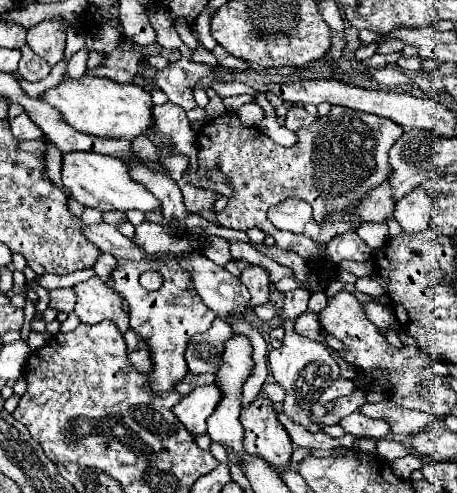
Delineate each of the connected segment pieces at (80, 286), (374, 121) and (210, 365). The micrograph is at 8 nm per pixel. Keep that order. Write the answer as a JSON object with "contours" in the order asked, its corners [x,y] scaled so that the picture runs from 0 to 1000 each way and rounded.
{"contours":[[[[214,560],[162,576],[158,588],[171,600],[162,637],[175,645],[175,653],[204,659],[223,649],[245,649],[263,673],[280,669],[280,637],[267,629],[271,609],[254,600],[254,592]]],[[[726,215],[722,231],[648,268],[652,288],[639,300],[621,300],[591,284],[573,264],[534,256],[516,227],[495,227],[433,264],[433,353],[451,365],[451,345],[477,341],[499,357],[503,377],[512,381],[512,402],[503,402],[495,426],[473,438],[490,462],[534,471],[543,462],[569,462],[600,483],[604,503],[656,515],[674,535],[700,540],[700,556],[722,568],[726,531],[713,515],[713,499],[691,495],[665,475],[608,467],[586,446],[582,430],[591,418],[630,402],[670,406],[687,422],[687,442],[700,454],[731,430],[779,426],[801,394],[849,361],[849,304],[880,268],[884,264],[849,239]]],[[[473,645],[464,665],[438,682],[425,682],[407,706],[407,734],[420,759],[473,759],[486,738],[490,694],[512,682],[499,653]]]]}

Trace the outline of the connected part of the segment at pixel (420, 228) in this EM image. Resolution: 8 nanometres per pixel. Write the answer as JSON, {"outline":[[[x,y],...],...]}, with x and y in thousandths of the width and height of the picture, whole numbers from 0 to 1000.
{"outline":[[[915,377],[867,414],[862,446],[880,458],[888,475],[910,475],[937,467],[945,430],[950,430],[945,402],[932,394],[928,381]]]}

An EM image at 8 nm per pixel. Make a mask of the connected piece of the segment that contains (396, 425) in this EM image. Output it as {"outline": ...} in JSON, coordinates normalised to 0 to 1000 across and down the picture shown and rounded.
{"outline":[[[840,811],[840,815],[827,815],[827,819],[801,815],[792,824],[792,840],[805,844],[805,848],[845,852],[862,880],[897,880],[897,884],[937,868],[937,860],[945,852],[941,840],[919,836],[919,832],[880,828],[875,819],[862,819],[858,811]]]}

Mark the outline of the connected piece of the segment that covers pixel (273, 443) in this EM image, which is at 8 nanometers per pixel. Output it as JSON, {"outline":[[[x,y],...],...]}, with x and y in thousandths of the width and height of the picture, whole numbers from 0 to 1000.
{"outline":[[[569,799],[569,807],[530,832],[525,860],[534,868],[534,913],[573,929],[595,949],[630,945],[639,925],[639,892],[626,868],[604,852],[595,815]]]}

